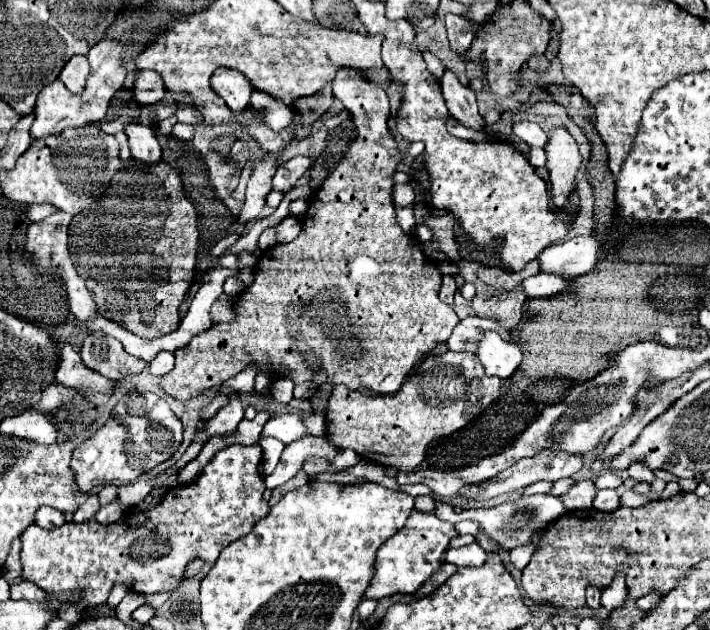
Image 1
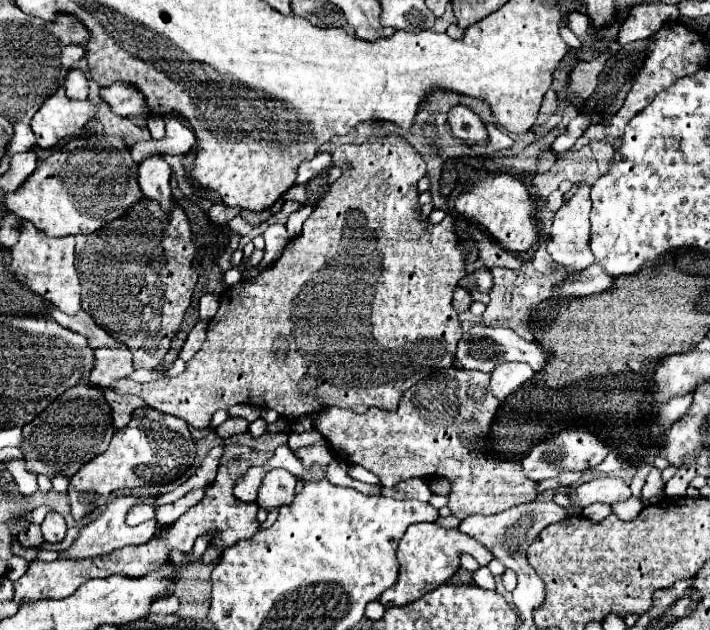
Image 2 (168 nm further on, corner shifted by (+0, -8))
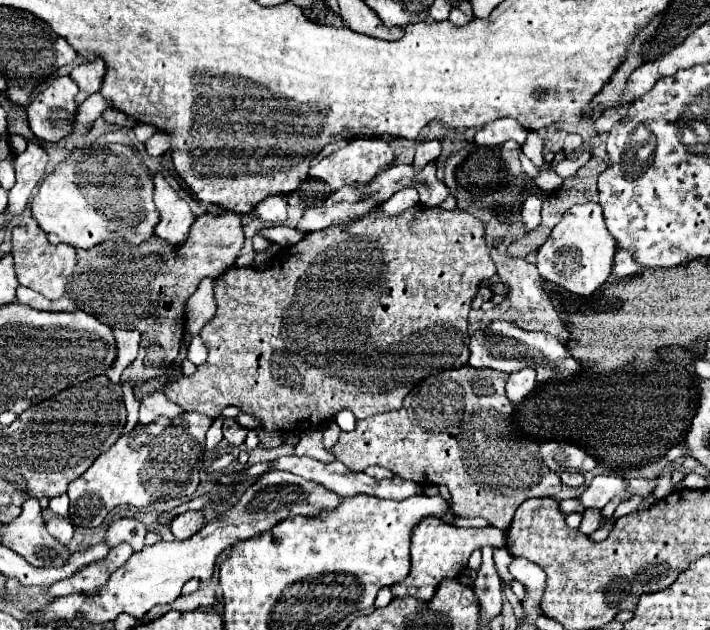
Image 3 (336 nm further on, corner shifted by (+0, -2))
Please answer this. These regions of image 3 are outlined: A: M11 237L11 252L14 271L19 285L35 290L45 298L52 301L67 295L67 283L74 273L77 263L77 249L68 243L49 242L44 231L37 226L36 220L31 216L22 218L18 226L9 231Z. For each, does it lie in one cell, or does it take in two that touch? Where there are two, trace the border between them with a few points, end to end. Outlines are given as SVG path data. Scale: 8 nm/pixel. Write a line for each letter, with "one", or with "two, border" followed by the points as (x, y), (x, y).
A: one

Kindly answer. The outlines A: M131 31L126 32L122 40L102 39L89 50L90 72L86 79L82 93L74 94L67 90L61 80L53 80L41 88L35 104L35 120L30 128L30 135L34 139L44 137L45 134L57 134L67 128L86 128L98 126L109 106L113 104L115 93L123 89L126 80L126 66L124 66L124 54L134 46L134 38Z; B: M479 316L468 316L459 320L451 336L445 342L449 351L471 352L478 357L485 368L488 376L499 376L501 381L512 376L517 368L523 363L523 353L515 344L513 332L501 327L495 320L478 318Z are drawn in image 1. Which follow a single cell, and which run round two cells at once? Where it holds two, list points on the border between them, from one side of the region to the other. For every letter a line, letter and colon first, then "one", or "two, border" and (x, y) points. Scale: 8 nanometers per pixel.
A: one
B: two, border (513, 340), (506, 340), (495, 330), (487, 329), (478, 337), (473, 352)

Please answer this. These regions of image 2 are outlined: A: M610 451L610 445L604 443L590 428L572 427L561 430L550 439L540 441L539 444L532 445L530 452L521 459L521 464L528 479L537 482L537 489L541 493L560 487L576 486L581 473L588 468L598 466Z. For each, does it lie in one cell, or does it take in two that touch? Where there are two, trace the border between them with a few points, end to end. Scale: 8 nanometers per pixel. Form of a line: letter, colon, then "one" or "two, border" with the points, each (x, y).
A: two, border (581, 472), (578, 470), (564, 470), (554, 477), (544, 478), (537, 483)

